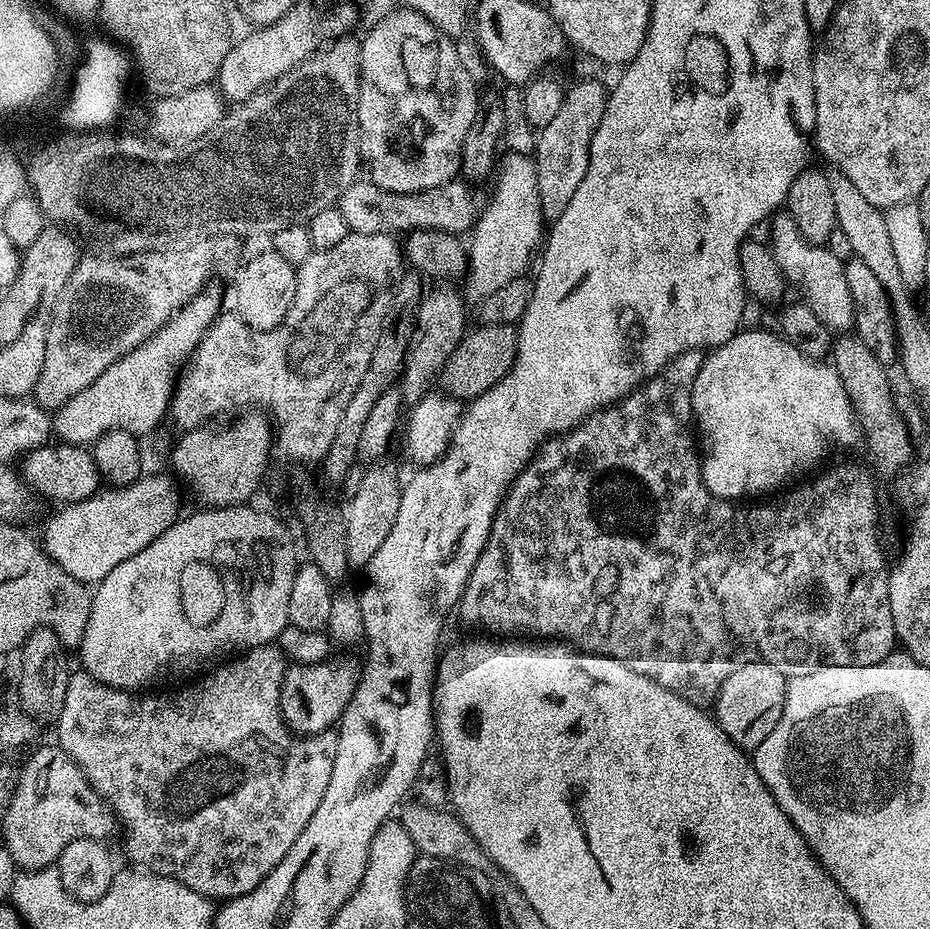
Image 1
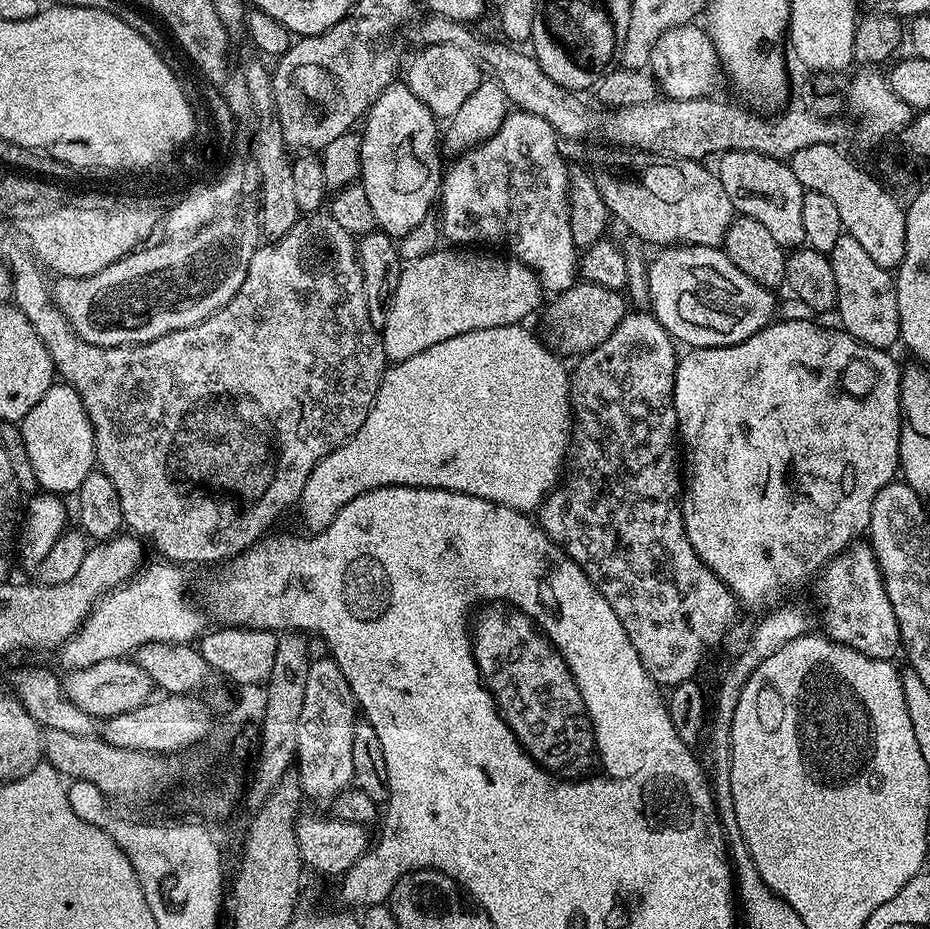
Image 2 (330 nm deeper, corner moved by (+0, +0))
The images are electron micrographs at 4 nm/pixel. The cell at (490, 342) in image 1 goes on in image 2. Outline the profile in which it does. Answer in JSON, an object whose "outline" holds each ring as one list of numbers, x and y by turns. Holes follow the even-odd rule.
{"outline":[[577,282,566,291,555,293,551,299,543,309,543,339,551,351,564,358,572,355,579,358,594,346,606,342,606,338,614,334,618,322,622,322,622,318,630,311,629,301,623,291,587,282]]}

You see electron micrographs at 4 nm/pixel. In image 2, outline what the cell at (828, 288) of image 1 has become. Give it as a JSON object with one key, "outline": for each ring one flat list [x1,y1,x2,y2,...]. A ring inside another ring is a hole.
{"outline":[[726,151,718,161,722,190,730,194,732,207,739,215,762,222,762,226,770,230,774,242,785,246,800,246,805,243,802,198,806,190,798,182,791,163,775,160,762,153,745,151]]}

